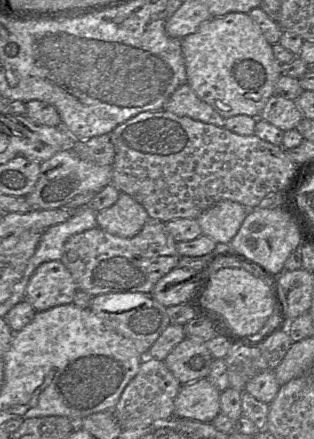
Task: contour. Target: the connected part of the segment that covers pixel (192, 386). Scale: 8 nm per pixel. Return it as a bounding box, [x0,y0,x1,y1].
[174,378,221,423]

